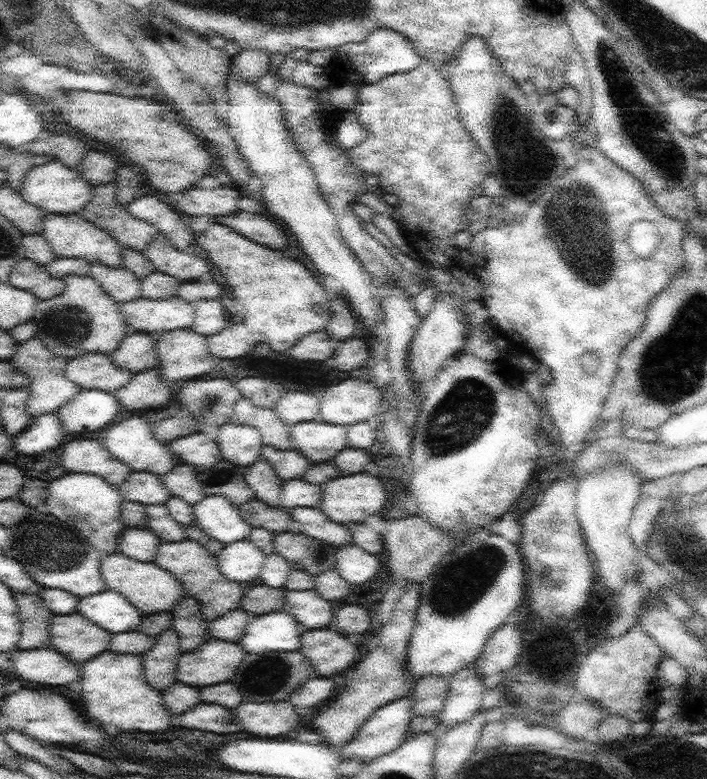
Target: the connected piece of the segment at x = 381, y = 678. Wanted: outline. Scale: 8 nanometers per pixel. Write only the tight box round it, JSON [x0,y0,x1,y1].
[307,582,421,748]

